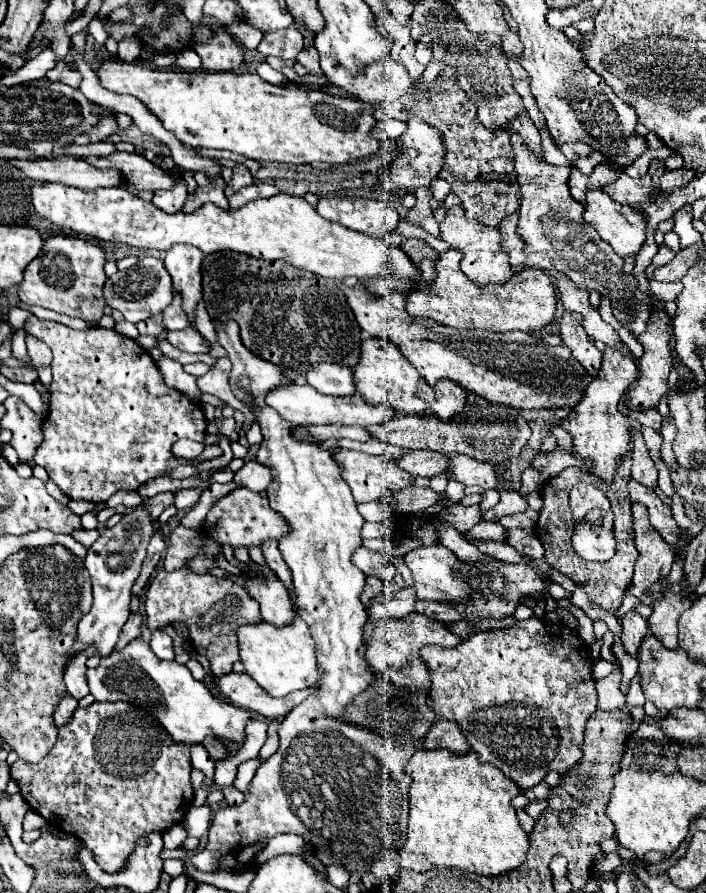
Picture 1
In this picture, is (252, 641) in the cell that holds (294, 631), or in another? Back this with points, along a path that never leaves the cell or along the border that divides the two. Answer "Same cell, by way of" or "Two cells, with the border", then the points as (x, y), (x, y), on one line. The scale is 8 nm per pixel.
Same cell, by way of (274, 644)

